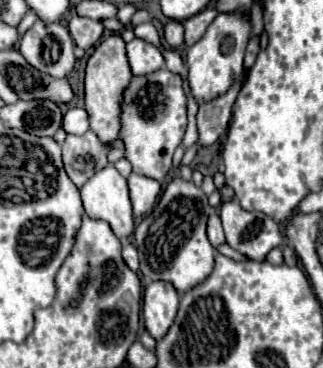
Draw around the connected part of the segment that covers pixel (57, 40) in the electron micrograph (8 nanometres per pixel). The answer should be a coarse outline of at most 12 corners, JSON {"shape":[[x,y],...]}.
{"shape":[[40,20],[22,36],[30,66],[64,78],[76,64],[66,26]]}

